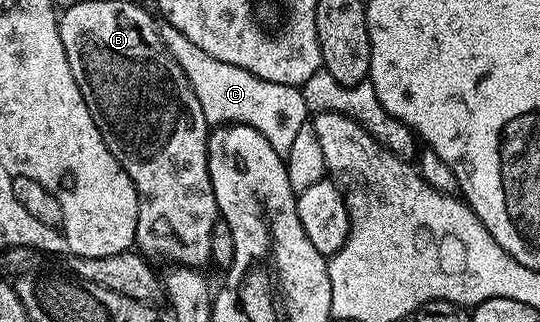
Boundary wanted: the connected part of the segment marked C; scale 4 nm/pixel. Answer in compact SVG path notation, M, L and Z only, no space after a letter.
M167 24L161 27L160 33L166 51L174 57L176 64L180 64L180 72L184 72L192 92L196 92L196 100L200 100L200 108L211 127L227 124L251 126L268 140L268 144L272 144L272 148L276 148L278 154L286 155L300 128L308 122L308 111L299 87L262 80L235 64L216 60L188 40L184 33Z

